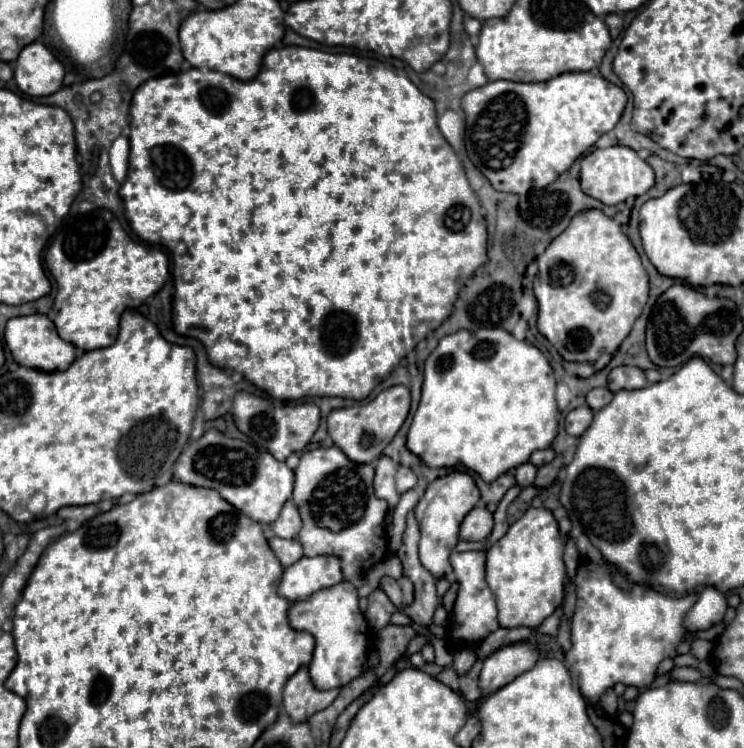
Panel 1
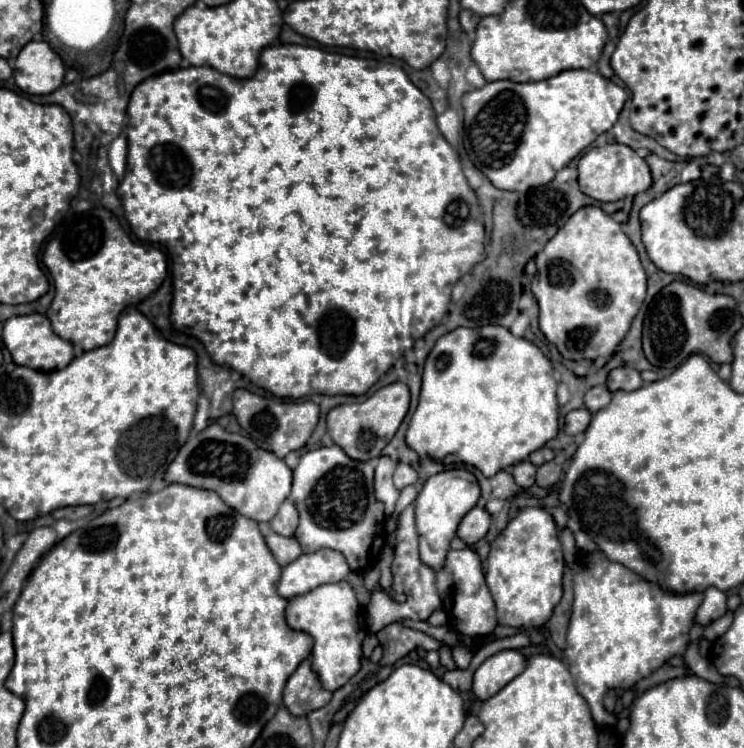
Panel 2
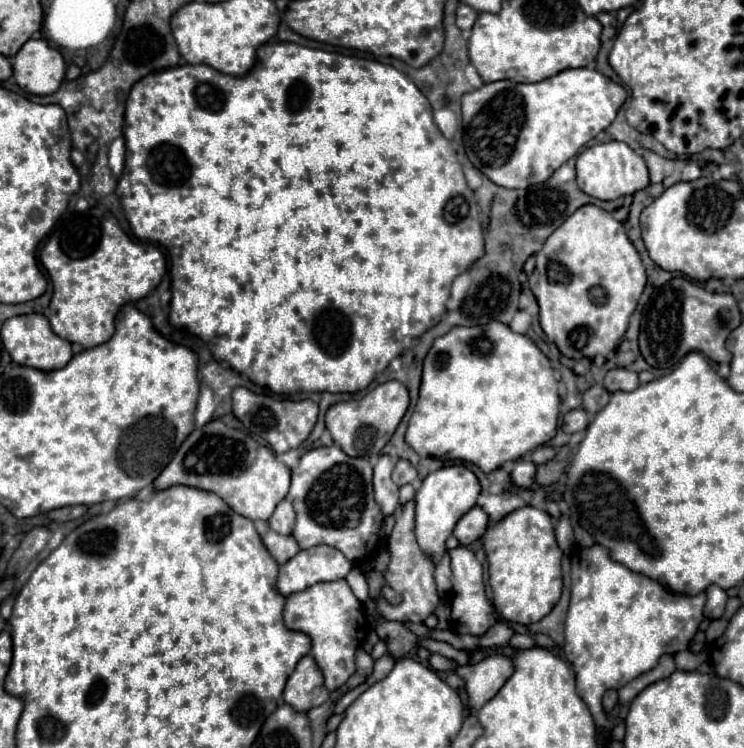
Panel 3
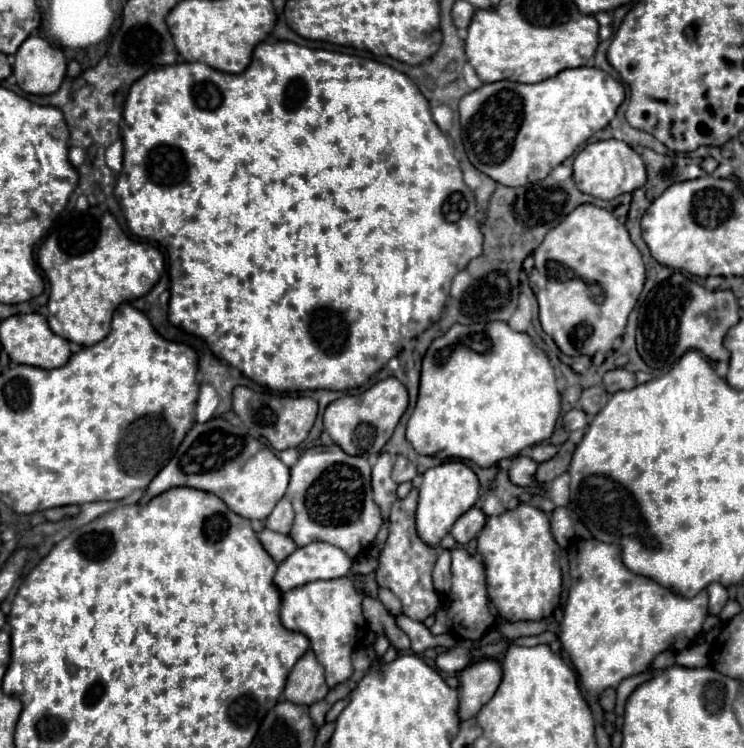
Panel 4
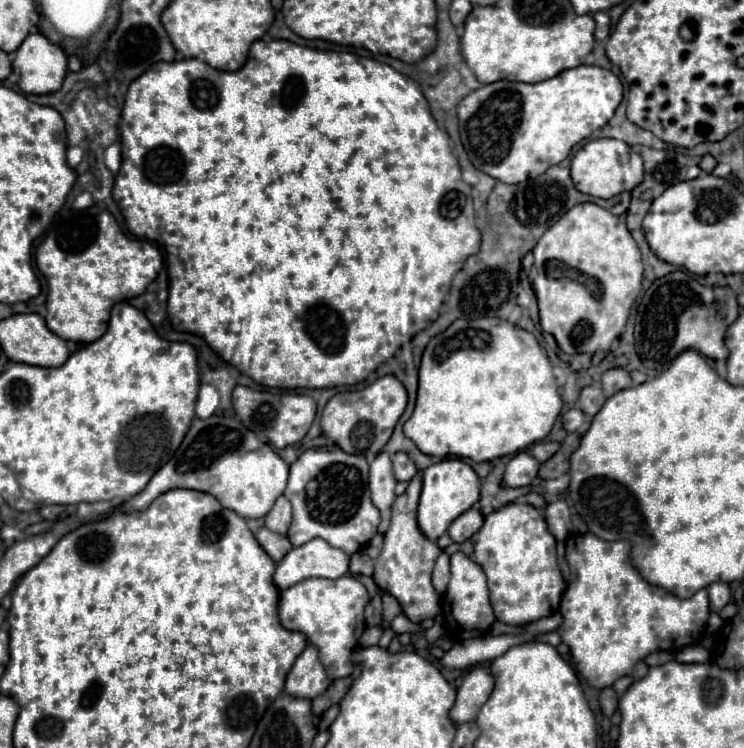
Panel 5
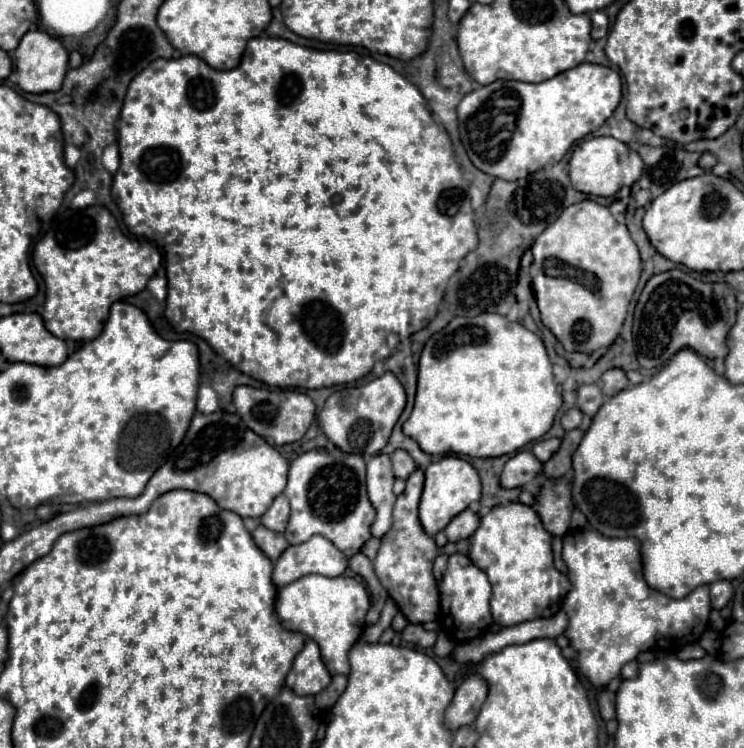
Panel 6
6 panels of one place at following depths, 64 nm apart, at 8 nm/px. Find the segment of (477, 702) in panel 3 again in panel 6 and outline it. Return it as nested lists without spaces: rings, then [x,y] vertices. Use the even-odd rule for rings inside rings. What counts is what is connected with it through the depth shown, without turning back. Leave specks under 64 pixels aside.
[[[480,674],[468,676],[460,688],[456,690],[456,696],[452,704],[446,710],[446,724],[454,732],[460,726],[472,724],[488,696],[488,682]]]

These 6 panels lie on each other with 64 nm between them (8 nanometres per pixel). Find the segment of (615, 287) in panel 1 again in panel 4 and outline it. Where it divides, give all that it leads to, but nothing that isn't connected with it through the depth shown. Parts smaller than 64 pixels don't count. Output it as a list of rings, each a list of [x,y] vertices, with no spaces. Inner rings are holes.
[[[582,204],[570,212],[534,250],[534,272],[530,286],[540,304],[542,330],[552,336],[560,352],[566,356],[594,356],[596,352],[610,352],[616,338],[624,334],[628,314],[636,306],[636,300],[644,288],[646,272],[638,248],[632,244],[628,230],[618,222],[612,212],[594,204]]]

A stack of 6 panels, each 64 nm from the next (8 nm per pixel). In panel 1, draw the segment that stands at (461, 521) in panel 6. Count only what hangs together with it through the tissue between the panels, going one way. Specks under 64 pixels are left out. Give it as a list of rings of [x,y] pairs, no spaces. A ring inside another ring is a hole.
[[[476,506],[464,518],[460,526],[460,538],[462,540],[486,540],[488,534],[492,532],[492,526],[494,526],[492,512],[484,506]]]

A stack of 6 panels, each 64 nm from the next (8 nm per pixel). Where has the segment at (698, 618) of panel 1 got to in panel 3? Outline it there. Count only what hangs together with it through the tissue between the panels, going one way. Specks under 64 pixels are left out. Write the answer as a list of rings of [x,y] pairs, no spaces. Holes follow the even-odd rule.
[[[716,586],[706,588],[706,606],[704,606],[704,616],[710,620],[722,618],[724,608],[726,608],[726,592]]]

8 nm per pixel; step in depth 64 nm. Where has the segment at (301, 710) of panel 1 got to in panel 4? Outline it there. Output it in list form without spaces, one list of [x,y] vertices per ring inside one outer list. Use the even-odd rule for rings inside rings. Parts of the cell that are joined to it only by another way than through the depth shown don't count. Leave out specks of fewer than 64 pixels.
[[[308,650],[292,668],[284,696],[298,706],[312,706],[314,702],[320,702],[328,690],[330,688],[324,680],[324,668],[320,668],[314,652]]]

